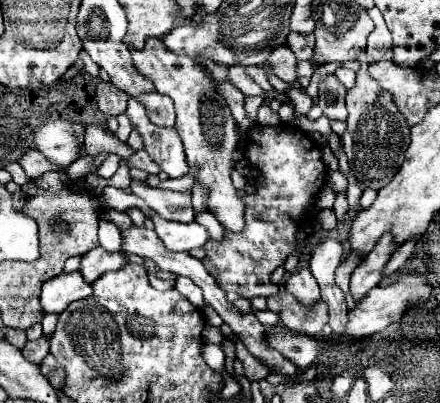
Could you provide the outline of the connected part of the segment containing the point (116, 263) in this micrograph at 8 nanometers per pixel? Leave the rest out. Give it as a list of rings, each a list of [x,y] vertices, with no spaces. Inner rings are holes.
[[[96,247],[96,249],[88,251],[86,255],[82,255],[80,273],[86,283],[94,283],[100,275],[104,275],[108,271],[120,271],[124,265],[126,265],[124,251],[110,253],[102,247]]]

